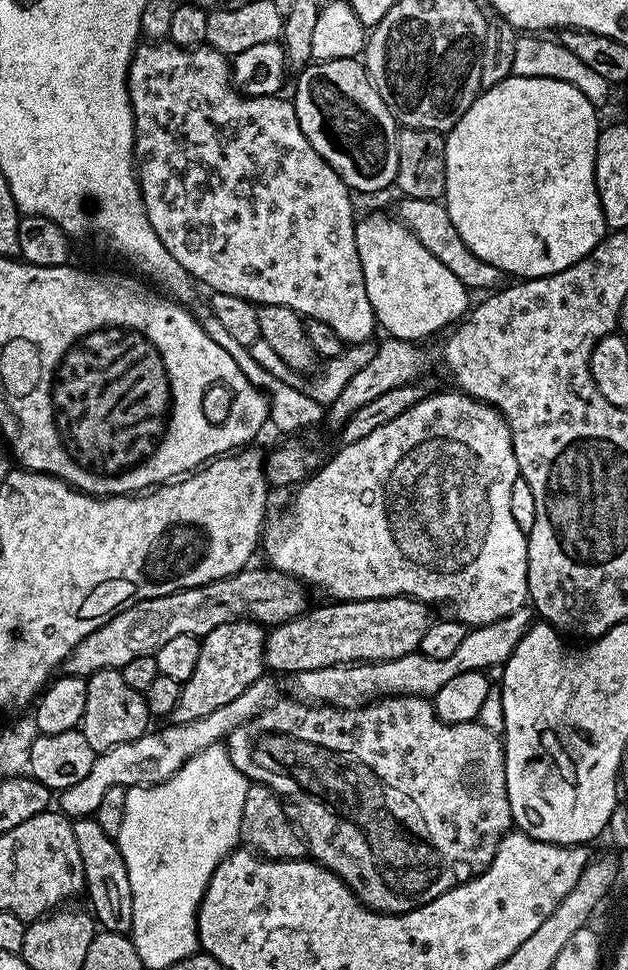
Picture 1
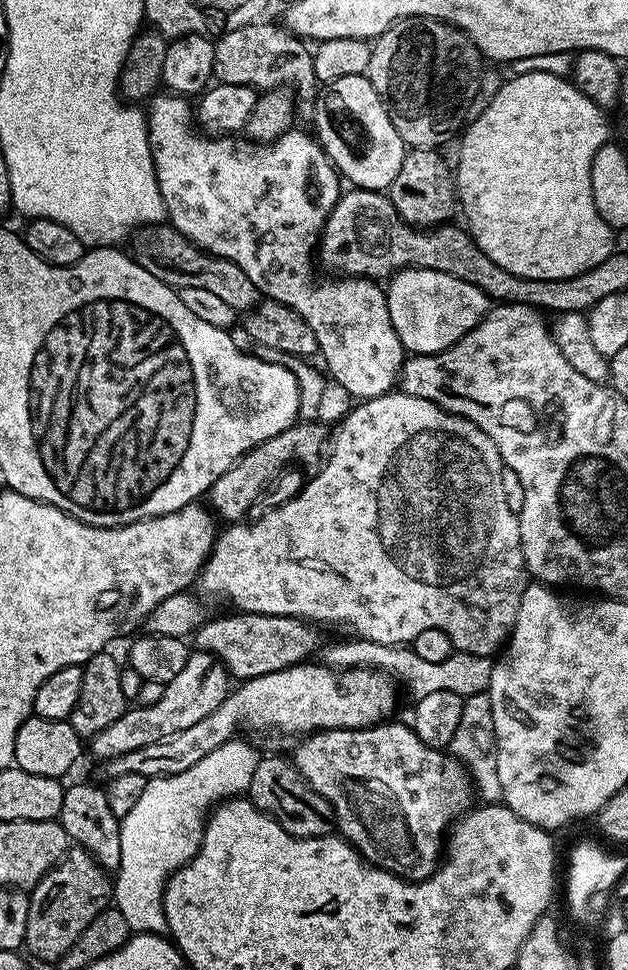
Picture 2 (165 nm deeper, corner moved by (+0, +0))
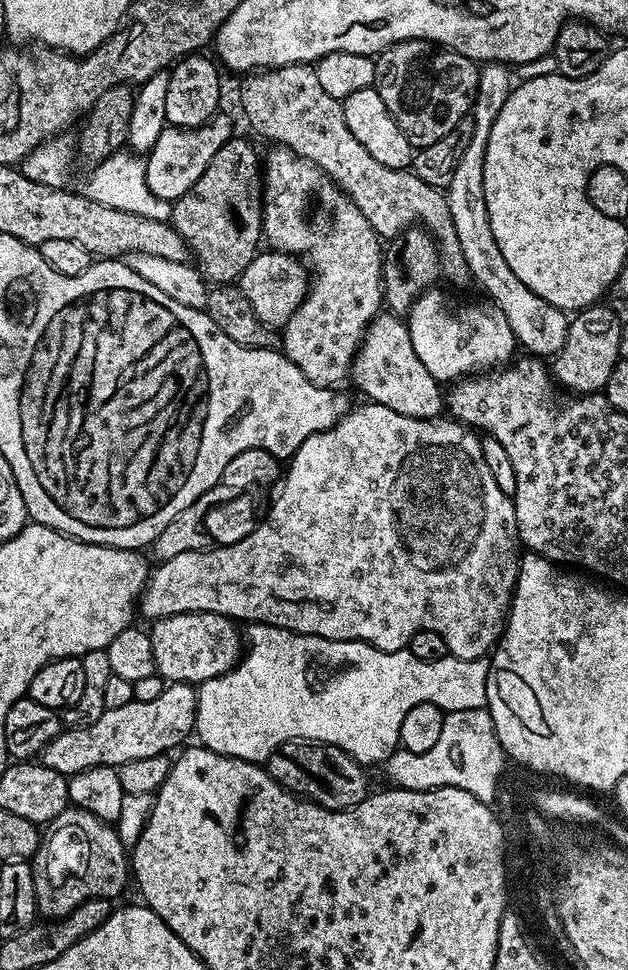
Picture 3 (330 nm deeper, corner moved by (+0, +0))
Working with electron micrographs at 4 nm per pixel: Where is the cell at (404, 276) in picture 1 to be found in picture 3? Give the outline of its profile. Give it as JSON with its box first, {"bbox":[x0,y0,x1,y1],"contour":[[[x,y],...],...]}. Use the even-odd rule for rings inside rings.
{"bbox":[406,287,517,382],"contour":[[[434,287],[422,293],[406,317],[414,354],[418,354],[422,366],[430,370],[436,381],[455,382],[481,370],[507,365],[517,355],[514,330],[510,330],[506,314],[502,314],[496,304],[464,304],[455,312],[440,291],[439,287]]]}

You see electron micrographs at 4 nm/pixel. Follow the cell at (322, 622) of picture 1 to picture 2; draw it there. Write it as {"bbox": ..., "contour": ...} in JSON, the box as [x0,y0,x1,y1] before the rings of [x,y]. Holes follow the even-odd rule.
{"bbox":[194,610,321,681],"contour":[[[239,610],[231,614],[233,616],[220,616],[217,620],[205,619],[194,633],[194,641],[199,651],[216,657],[227,668],[229,677],[236,679],[237,676],[237,681],[274,674],[283,668],[305,663],[311,657],[308,655],[316,647],[321,647],[321,629],[309,621],[293,616],[271,616]]]}

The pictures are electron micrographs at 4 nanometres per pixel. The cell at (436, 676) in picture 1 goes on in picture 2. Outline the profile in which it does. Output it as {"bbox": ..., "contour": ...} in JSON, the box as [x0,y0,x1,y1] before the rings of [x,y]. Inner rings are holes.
{"bbox":[107,662,398,778],"contour":[[[323,662],[312,663],[295,664],[274,674],[243,681],[237,692],[229,691],[218,710],[206,714],[202,722],[194,722],[190,730],[107,761],[107,775],[142,774],[151,778],[190,770],[210,750],[218,750],[218,746],[233,739],[239,728],[249,728],[252,732],[268,732],[273,728],[276,732],[311,734],[330,728],[370,728],[391,717],[388,715],[396,708],[398,684],[389,673],[379,668],[337,670]]]}

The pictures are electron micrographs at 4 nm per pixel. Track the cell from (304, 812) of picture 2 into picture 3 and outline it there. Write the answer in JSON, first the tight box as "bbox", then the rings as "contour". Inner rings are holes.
{"bbox":[266,740,370,812],"contour":[[[291,740],[273,750],[266,762],[266,771],[287,792],[312,800],[332,812],[358,806],[358,802],[370,795],[368,776],[364,773],[367,771],[349,752],[343,752],[338,746],[313,744],[311,740]]]}

